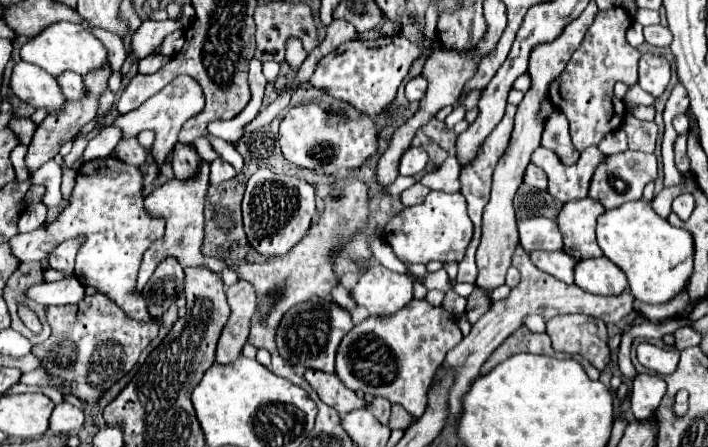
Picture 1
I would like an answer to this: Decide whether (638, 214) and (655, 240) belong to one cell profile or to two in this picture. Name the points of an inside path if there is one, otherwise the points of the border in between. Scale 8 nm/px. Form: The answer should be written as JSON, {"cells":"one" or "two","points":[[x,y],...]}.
{"cells":"one","points":[[641,228]]}

